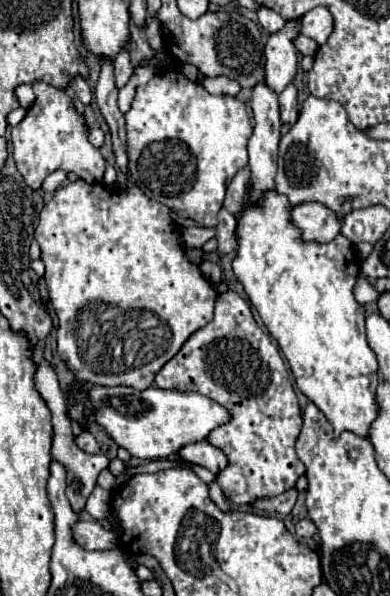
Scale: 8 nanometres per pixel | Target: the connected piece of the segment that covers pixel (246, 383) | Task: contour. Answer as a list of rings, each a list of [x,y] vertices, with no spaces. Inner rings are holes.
[[[231,290],[219,294],[215,318],[197,330],[159,370],[155,386],[199,392],[231,410],[229,424],[213,430],[207,442],[221,448],[229,458],[229,466],[217,474],[217,482],[235,506],[251,504],[257,496],[277,496],[293,488],[305,474],[305,464],[295,452],[303,422],[297,394],[271,336],[257,326],[249,304],[239,294]]]

